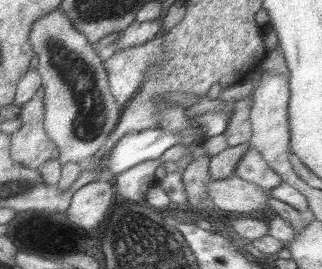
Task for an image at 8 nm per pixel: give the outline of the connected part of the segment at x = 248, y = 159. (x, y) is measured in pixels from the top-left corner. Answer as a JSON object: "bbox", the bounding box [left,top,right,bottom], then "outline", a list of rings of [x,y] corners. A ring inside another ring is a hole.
{"bbox":[234,147,284,191],"outline":[[[248,147],[244,151],[240,161],[236,163],[234,175],[252,185],[258,185],[260,189],[266,189],[266,191],[272,191],[274,187],[284,183],[282,177],[268,167],[268,163],[262,159],[258,149],[254,149],[254,147]]]}

